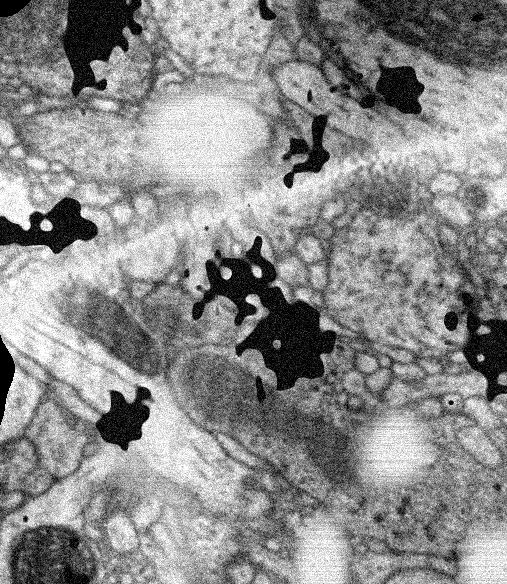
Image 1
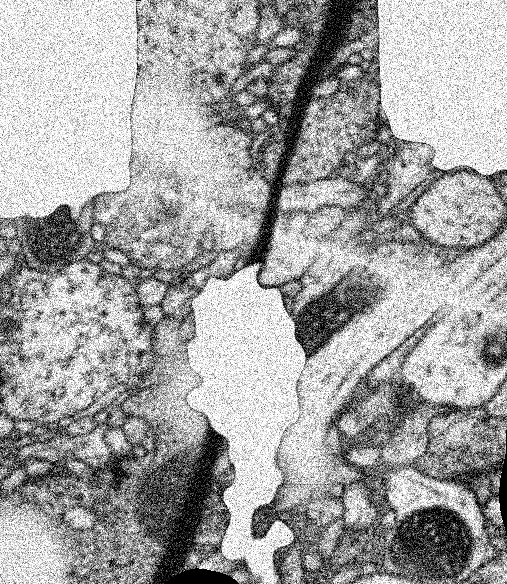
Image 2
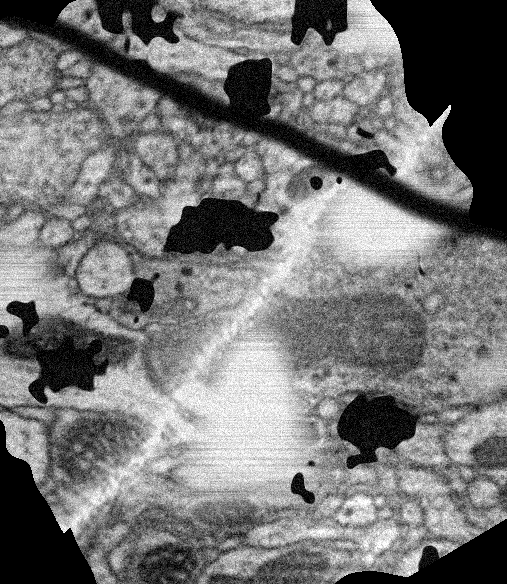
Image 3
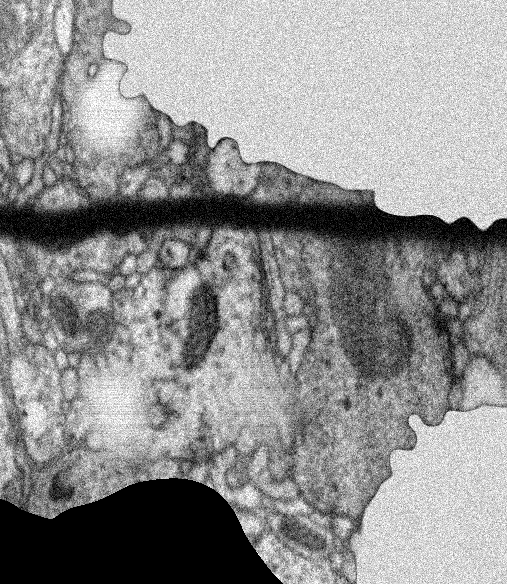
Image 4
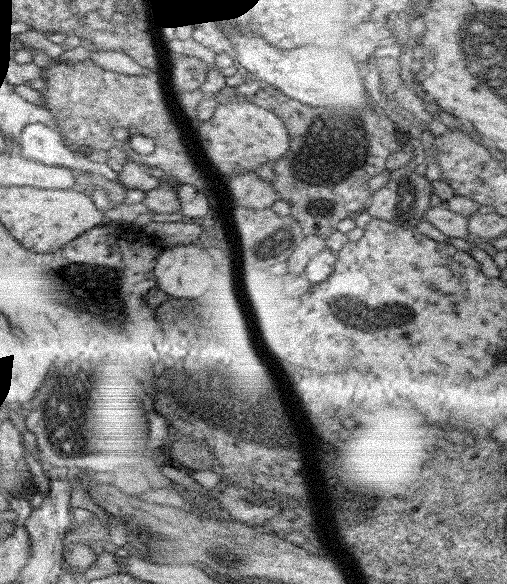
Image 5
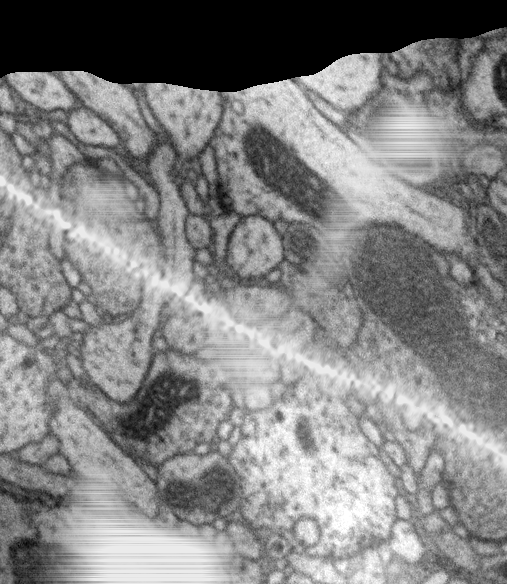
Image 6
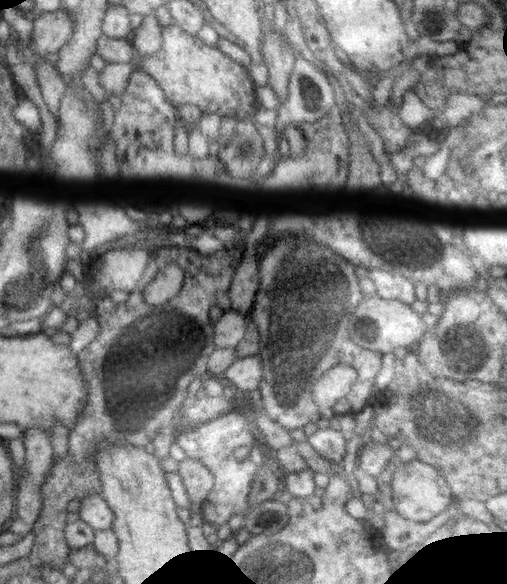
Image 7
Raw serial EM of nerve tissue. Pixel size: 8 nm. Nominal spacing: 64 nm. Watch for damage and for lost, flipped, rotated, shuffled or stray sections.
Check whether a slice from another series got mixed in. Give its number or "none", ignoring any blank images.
7

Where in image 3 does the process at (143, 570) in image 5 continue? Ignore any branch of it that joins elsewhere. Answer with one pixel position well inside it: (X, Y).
(373, 541)

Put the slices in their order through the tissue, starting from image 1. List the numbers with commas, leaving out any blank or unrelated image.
1, 2, 6, 3, 4, 5

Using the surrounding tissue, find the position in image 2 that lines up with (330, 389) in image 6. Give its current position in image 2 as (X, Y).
(148, 358)

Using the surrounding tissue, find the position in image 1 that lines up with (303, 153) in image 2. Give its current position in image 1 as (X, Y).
(100, 153)

